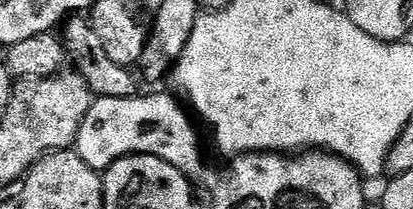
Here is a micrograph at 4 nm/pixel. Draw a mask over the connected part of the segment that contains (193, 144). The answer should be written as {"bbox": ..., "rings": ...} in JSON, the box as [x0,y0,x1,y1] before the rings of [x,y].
{"bbox":[76,92,206,182],"rings":[[[162,92],[155,96],[142,95],[135,94],[128,98],[100,96],[91,103],[78,135],[76,151],[80,158],[84,158],[88,166],[105,170],[126,156],[155,156],[176,166],[176,170],[197,182],[205,174],[206,164],[202,161],[202,144],[198,141],[191,113],[177,95],[165,96]]]}

